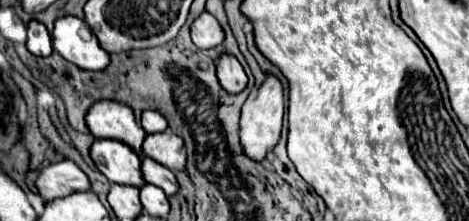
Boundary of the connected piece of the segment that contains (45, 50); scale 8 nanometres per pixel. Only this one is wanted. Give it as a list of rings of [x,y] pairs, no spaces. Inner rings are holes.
[[[32,20],[28,24],[28,42],[26,42],[26,46],[34,56],[50,56],[52,54],[52,40],[50,40],[50,34],[48,34],[48,30],[42,22]]]

